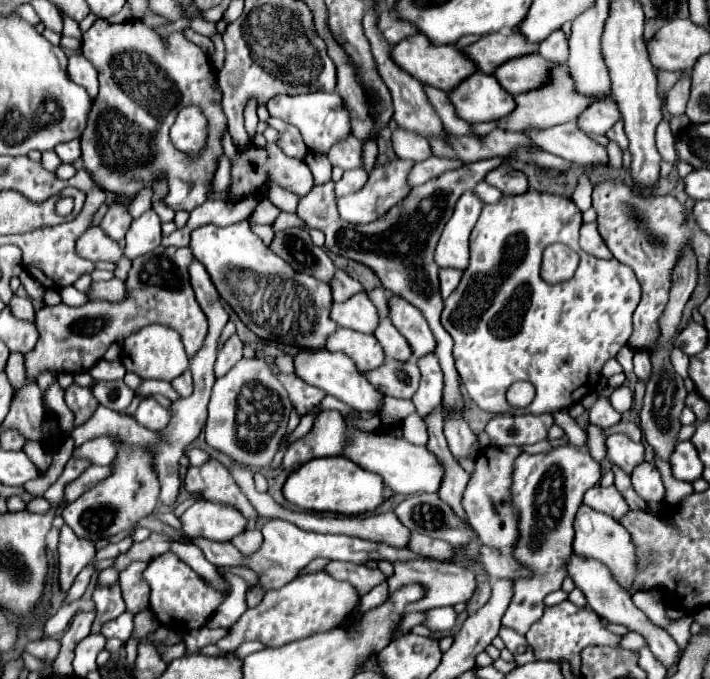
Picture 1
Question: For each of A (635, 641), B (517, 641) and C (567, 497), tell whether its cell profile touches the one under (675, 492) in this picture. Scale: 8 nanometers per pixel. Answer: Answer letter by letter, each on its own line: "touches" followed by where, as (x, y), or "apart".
A: apart
B: apart
C: apart

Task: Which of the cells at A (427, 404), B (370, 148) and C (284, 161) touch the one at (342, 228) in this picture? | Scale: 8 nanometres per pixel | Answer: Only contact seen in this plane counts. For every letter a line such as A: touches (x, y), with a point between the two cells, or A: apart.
A: touches (443, 376)
B: apart
C: touches (307, 192)

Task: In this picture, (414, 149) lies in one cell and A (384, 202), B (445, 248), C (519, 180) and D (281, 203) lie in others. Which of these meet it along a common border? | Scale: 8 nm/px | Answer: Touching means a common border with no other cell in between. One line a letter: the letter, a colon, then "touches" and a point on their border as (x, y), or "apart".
A: touches (407, 159)
B: apart
C: apart
D: apart

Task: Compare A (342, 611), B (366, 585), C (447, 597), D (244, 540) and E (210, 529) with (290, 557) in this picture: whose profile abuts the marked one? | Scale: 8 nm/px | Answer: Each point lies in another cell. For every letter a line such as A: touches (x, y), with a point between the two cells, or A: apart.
A: touches (285, 584)
B: touches (348, 561)
C: touches (405, 559)
D: touches (254, 551)
E: touches (210, 539)

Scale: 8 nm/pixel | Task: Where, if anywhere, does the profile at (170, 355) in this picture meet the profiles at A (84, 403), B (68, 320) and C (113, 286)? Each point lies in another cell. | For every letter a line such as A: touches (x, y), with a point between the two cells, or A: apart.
A: apart
B: touches (166, 326)
C: apart

